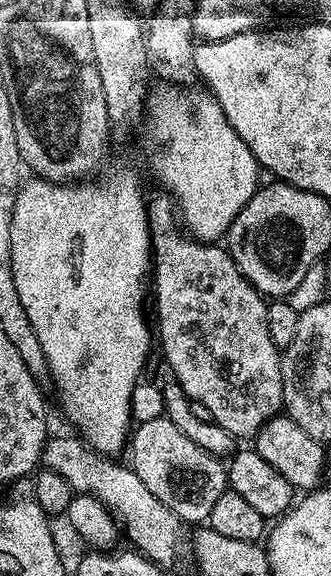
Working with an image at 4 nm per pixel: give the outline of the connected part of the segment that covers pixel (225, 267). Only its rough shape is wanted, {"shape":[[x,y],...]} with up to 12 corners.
{"shape":[[151,196],[158,347],[212,422],[281,414],[268,303]]}

